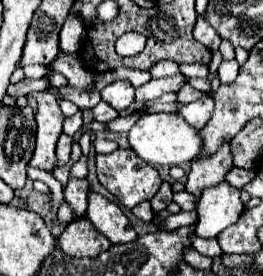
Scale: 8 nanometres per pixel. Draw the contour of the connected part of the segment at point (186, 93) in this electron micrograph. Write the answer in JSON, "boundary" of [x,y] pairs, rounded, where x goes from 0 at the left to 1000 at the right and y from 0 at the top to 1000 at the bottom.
{"boundary":[[[703,308],[677,341],[673,370],[681,370],[681,395],[719,370],[757,362],[776,351],[806,355],[798,337],[776,337],[738,322],[722,308]]]}

